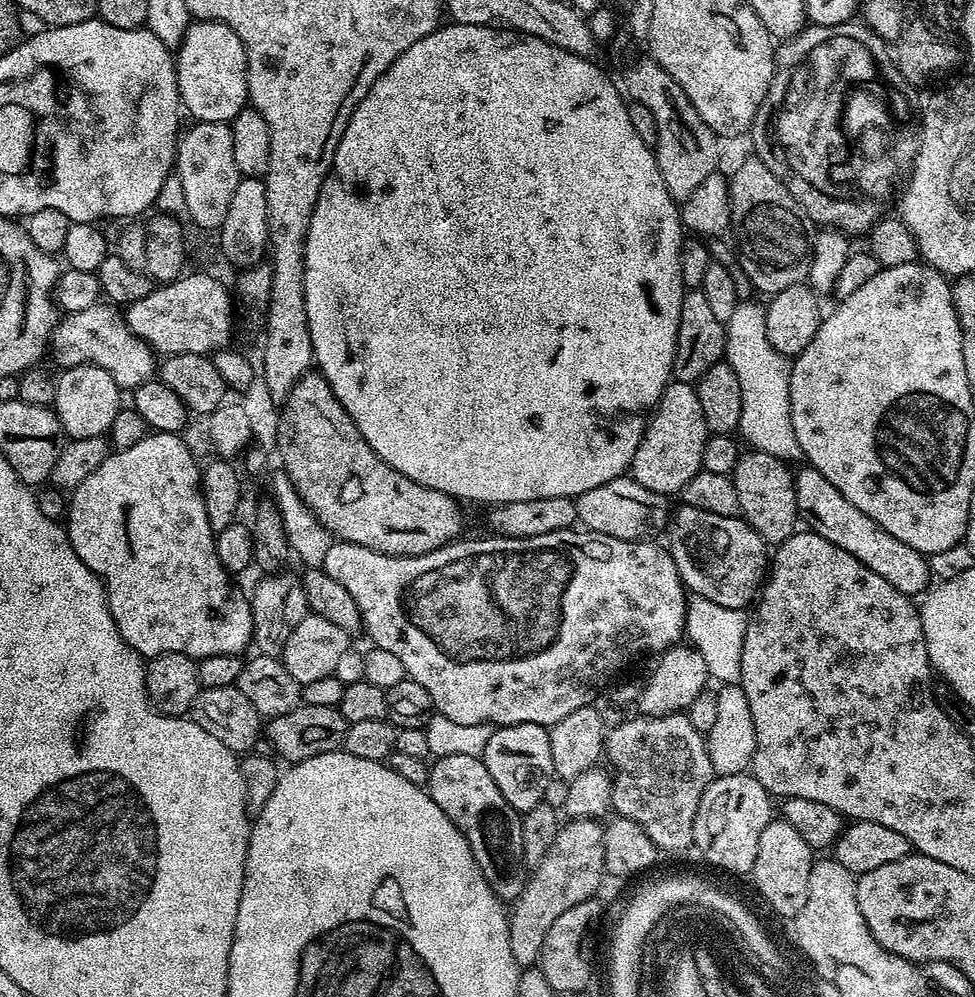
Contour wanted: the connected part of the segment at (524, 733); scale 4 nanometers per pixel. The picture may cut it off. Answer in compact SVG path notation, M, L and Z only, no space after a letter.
M534 722L499 725L490 734L482 759L486 770L490 770L490 778L494 778L494 786L502 790L502 798L506 798L516 812L523 814L544 803L546 786L550 786L554 778L550 731L545 725Z

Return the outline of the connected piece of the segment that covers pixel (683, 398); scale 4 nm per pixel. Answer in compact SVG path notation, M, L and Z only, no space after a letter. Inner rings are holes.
M670 382L645 423L638 450L634 450L630 469L632 479L646 486L646 490L654 490L663 496L671 497L672 492L683 493L686 482L702 470L702 450L709 435L706 418L702 418L702 402L698 402L695 387Z

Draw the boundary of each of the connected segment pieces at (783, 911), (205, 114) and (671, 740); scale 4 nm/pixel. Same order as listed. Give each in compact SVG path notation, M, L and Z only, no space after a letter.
M774 818L762 830L762 838L758 838L758 858L754 858L754 866L750 879L756 883L760 896L780 916L794 918L802 906L806 906L806 886L810 878L810 870L814 863L814 850L802 839L802 834L794 830L782 818Z
M219 20L189 23L184 40L174 56L180 102L196 122L228 124L249 103L248 59L242 42L230 26Z
M671 712L665 716L636 714L633 720L624 720L617 728L607 729L604 756L612 774L611 811L638 822L661 853L687 853L693 847L692 831L694 818L698 814L698 802L702 802L706 786L714 779L705 733L694 730L694 725L684 712Z

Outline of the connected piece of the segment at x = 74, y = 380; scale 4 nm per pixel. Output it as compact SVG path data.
M79 364L73 368L63 369L56 376L56 403L54 411L60 420L60 427L65 437L73 440L85 440L95 436L104 436L114 414L122 407L122 390L102 370L93 364Z

